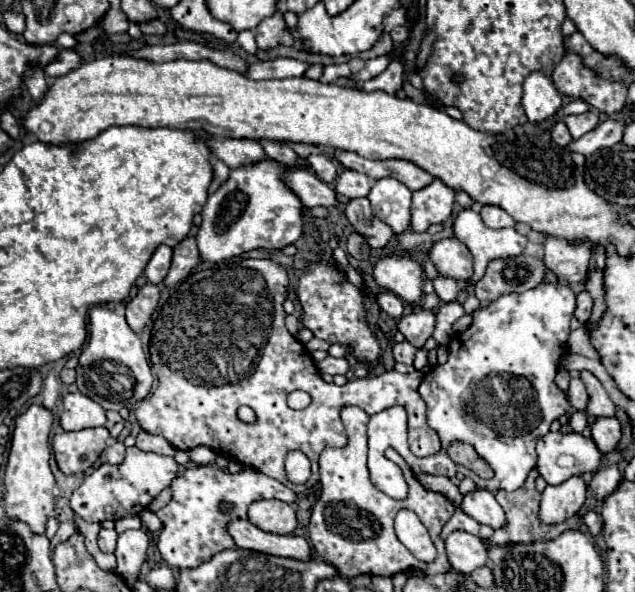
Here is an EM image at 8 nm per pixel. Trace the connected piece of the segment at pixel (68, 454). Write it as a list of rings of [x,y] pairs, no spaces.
[[[95,427],[75,433],[57,433],[51,441],[51,447],[59,469],[65,475],[75,475],[91,469],[99,461],[107,443],[109,431],[105,427]]]

